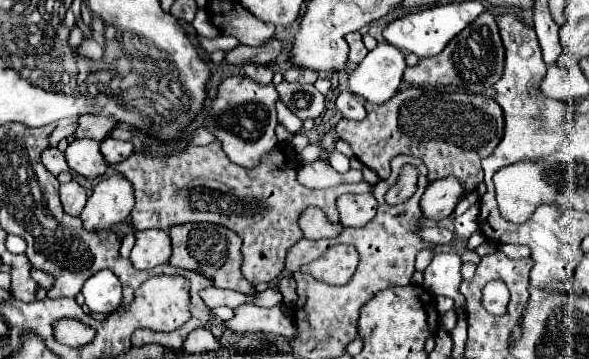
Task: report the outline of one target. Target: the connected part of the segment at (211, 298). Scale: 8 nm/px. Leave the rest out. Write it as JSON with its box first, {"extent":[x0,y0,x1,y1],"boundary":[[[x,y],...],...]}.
{"extent":[200,286,238,308],"boundary":[[[208,286],[204,290],[200,290],[200,298],[206,302],[208,308],[216,308],[216,306],[230,306],[236,308],[238,304],[238,292],[234,290],[220,290],[216,286]]]}

